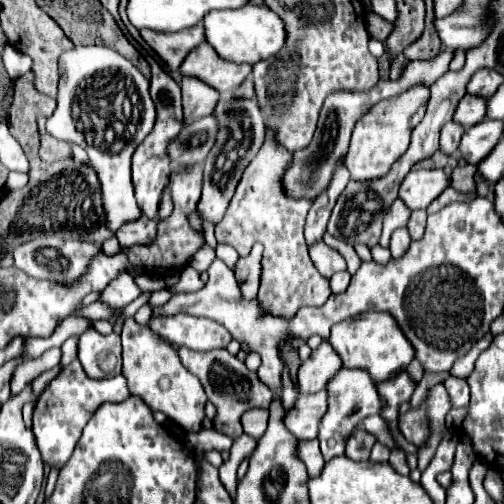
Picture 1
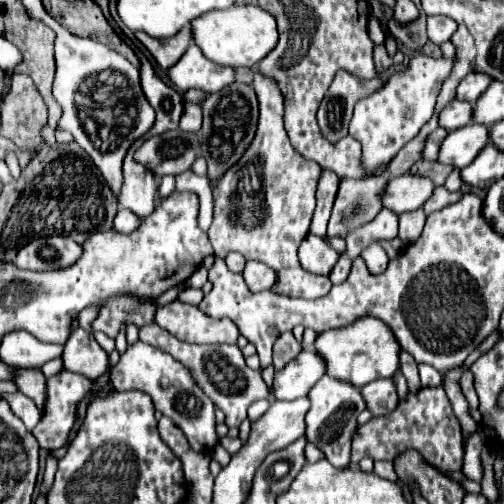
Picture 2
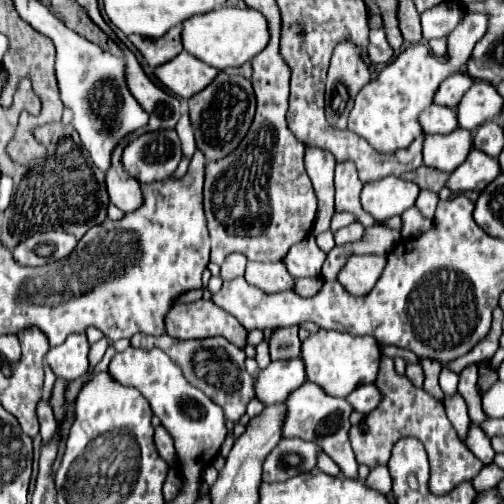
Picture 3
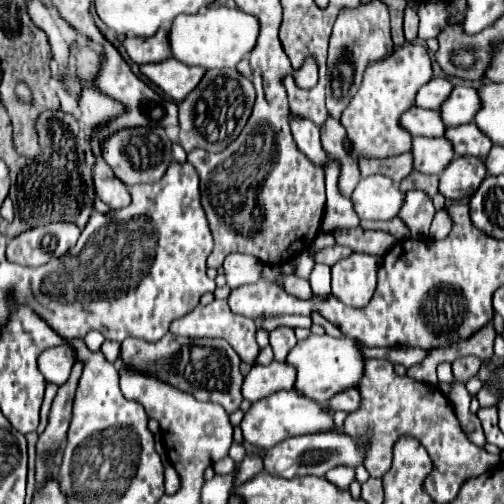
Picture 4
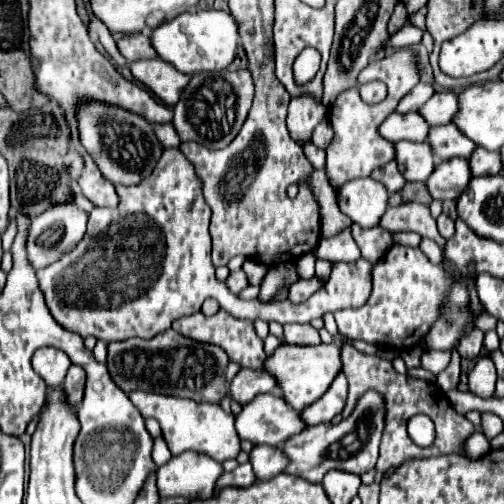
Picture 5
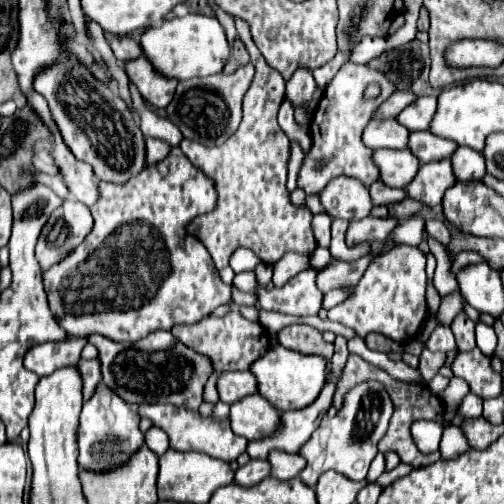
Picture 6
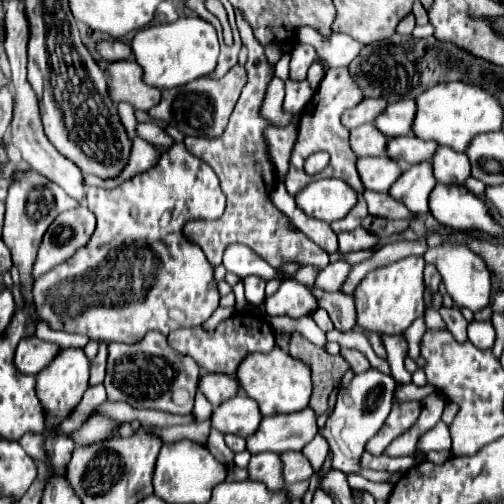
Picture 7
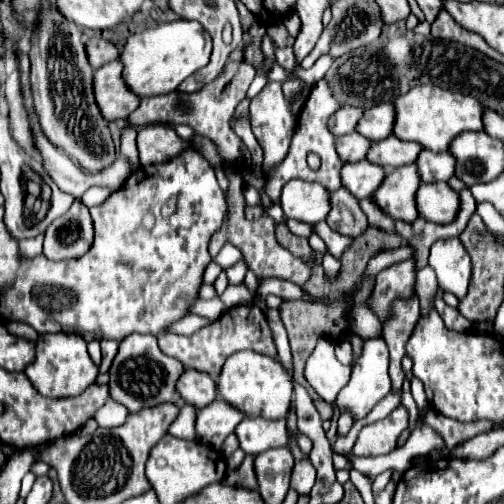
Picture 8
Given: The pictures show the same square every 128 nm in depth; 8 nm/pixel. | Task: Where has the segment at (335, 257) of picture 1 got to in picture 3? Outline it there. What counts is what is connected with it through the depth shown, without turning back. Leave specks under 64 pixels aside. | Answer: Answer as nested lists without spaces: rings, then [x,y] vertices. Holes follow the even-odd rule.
[[[308,234],[300,244],[294,244],[284,260],[288,272],[296,278],[304,276],[320,276],[320,268],[324,264],[326,252],[322,252],[312,234]]]

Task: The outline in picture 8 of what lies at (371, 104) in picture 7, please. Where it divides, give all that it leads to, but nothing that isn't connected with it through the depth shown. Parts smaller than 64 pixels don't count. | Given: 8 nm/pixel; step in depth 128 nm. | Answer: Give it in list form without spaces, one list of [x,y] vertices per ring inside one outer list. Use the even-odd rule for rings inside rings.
[[[344,106],[330,118],[328,126],[330,126],[334,136],[342,136],[342,134],[348,134],[348,132],[354,132],[358,120],[362,118],[362,114],[364,114],[364,108]]]

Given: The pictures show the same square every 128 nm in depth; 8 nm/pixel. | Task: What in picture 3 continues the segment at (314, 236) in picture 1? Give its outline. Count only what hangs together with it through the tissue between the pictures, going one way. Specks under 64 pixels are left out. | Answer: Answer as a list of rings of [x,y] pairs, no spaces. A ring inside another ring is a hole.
[[[306,148],[306,170],[314,184],[318,198],[318,214],[314,220],[312,234],[326,232],[330,228],[330,218],[334,214],[334,166],[336,160],[330,152],[318,148]]]

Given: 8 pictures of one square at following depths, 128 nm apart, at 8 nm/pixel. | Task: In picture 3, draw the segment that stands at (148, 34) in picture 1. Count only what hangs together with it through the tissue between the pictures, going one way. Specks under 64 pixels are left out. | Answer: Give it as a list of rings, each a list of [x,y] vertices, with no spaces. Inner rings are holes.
[[[178,24],[170,32],[166,32],[162,38],[146,38],[146,36],[130,36],[132,44],[142,52],[146,62],[156,68],[160,64],[166,64],[174,56],[178,56],[184,46],[182,46],[182,26]]]

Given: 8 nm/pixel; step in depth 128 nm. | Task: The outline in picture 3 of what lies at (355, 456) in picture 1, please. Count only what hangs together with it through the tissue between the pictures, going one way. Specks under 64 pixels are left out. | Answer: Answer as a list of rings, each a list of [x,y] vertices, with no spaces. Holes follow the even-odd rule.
[[[392,358],[382,360],[376,386],[384,396],[382,402],[358,426],[352,426],[350,430],[350,442],[358,464],[366,464],[368,468],[374,468],[378,464],[388,464],[394,444],[400,438],[412,436],[418,438],[428,452],[430,465],[428,486],[434,494],[446,494],[460,482],[472,480],[482,470],[482,462],[462,444],[454,426],[446,418],[444,404],[434,400],[422,388],[416,388],[406,376],[398,376]]]

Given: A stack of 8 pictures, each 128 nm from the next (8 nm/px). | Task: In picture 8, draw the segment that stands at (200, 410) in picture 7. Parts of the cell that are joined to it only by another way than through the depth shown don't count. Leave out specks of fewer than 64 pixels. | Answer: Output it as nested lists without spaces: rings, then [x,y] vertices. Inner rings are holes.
[[[182,406],[178,418],[170,426],[170,434],[178,438],[196,438],[196,406]]]

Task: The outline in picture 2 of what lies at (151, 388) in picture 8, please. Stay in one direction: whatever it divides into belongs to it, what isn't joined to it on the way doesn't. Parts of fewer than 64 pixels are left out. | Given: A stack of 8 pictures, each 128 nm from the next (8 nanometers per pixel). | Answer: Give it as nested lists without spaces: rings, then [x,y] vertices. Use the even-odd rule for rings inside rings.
[[[148,324],[140,328],[140,340],[156,346],[168,354],[172,354],[178,362],[182,362],[190,372],[192,378],[196,380],[196,384],[210,396],[210,400],[224,412],[226,416],[226,426],[228,428],[238,428],[242,424],[242,420],[246,418],[246,410],[252,402],[268,398],[268,386],[264,384],[260,372],[254,370],[246,370],[246,362],[244,356],[240,354],[240,348],[234,344],[216,344],[216,346],[198,346],[198,344],[184,344],[180,340],[176,340],[170,332],[164,332],[160,326],[156,324]]]

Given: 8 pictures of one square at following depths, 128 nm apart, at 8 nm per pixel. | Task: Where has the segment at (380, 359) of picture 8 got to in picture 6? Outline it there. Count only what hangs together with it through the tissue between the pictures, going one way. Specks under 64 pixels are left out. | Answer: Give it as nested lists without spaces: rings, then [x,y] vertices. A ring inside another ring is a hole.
[[[364,382],[354,386],[346,398],[342,410],[334,418],[324,418],[312,438],[298,450],[302,458],[306,458],[306,468],[300,472],[300,480],[308,486],[316,486],[318,478],[334,470],[344,474],[350,480],[364,480],[370,468],[370,462],[378,454],[378,442],[388,428],[388,420],[392,416],[392,400],[382,384]]]

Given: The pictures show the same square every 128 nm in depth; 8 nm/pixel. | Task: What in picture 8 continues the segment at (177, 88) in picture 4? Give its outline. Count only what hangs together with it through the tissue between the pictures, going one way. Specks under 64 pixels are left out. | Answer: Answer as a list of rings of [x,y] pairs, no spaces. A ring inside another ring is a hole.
[[[116,60],[104,64],[94,74],[96,102],[108,122],[126,120],[126,116],[130,116],[140,106],[140,96],[132,96],[132,92],[128,92],[128,86],[124,84],[122,68],[124,66],[120,64],[120,60]]]

